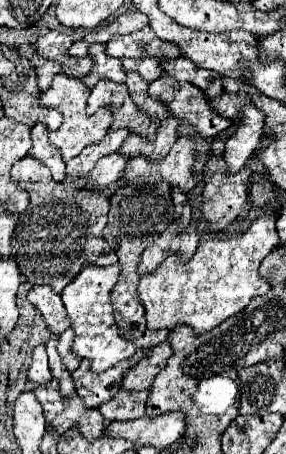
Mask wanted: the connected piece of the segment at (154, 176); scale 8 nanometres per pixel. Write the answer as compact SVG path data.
M181 136L163 160L149 160L145 156L135 156L125 168L125 178L131 184L165 180L171 186L179 186L189 192L195 186L195 140L191 136Z

